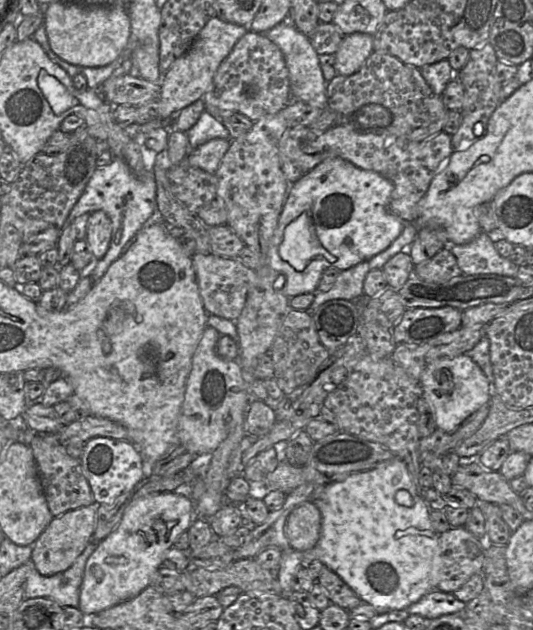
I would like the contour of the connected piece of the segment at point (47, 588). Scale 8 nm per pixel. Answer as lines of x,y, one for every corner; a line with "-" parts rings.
90,542
75,562
63,572
44,576
30,569
24,584
24,598
45,597
54,600
63,608
68,606
78,608
85,566
98,543

